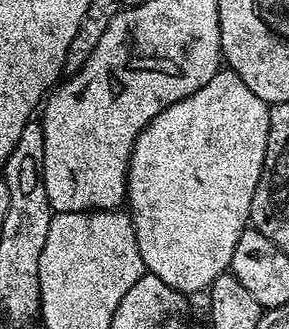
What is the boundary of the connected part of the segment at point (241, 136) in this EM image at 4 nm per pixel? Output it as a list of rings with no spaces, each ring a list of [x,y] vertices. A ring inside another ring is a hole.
[[[222,68],[217,74],[210,76],[207,84],[202,84],[202,88],[198,88],[198,92],[170,104],[170,108],[158,112],[158,116],[154,116],[154,120],[150,120],[150,124],[138,136],[128,161],[128,192],[126,195],[126,212],[132,217],[134,236],[138,240],[138,252],[142,256],[147,273],[158,276],[158,280],[170,284],[170,288],[174,288],[179,294],[185,296],[193,296],[192,294],[198,293],[199,290],[200,293],[207,291],[212,282],[218,280],[218,276],[226,273],[232,264],[238,236],[242,236],[242,232],[250,222],[248,213],[250,212],[250,204],[254,200],[254,188],[258,188],[258,180],[262,176],[262,164],[266,156],[269,132],[269,103],[254,96],[254,92],[250,92],[250,88],[246,88],[242,76],[238,76],[227,68]]]

